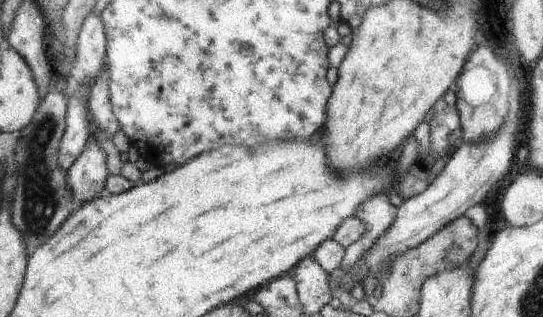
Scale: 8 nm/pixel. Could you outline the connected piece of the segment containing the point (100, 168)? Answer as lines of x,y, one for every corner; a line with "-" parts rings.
91,136
66,175
67,188
81,204
101,198
109,171
106,154

